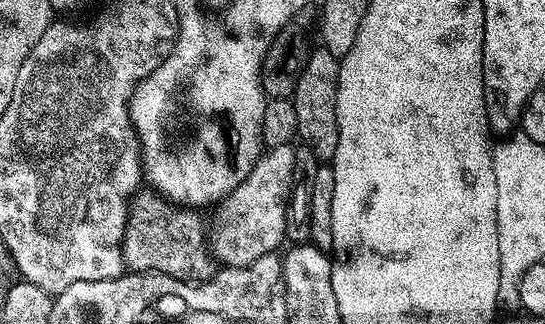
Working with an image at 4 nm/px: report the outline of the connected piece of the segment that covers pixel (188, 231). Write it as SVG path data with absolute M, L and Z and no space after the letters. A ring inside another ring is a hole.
M173 204L150 206L145 210L138 206L129 211L126 234L122 237L122 265L127 271L139 274L167 274L183 280L205 280L216 273L207 243L204 239L204 222L198 219L199 211Z

